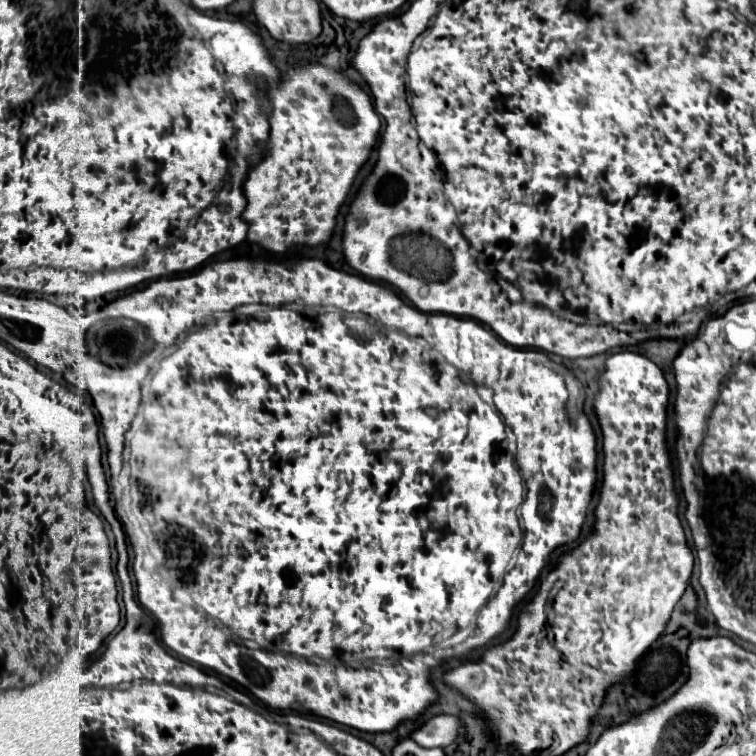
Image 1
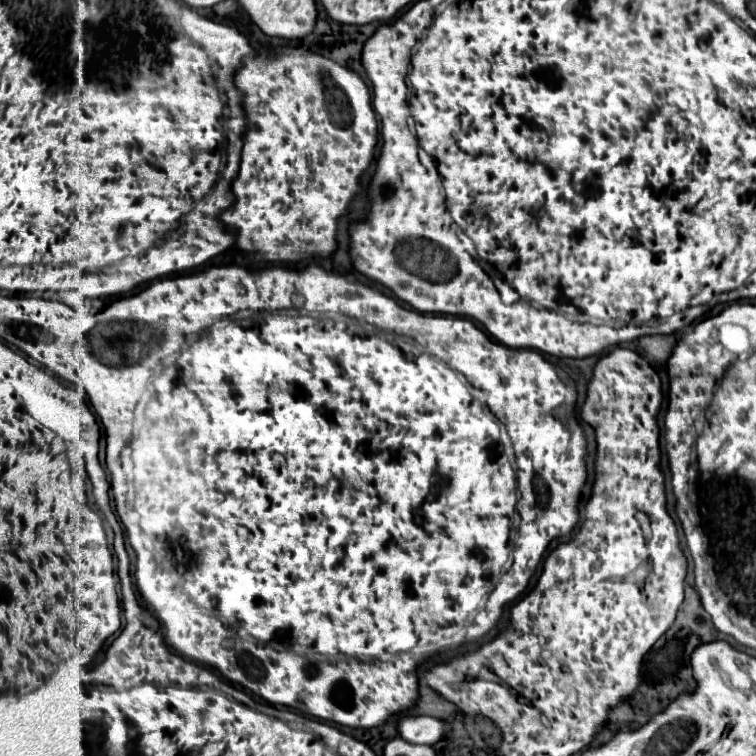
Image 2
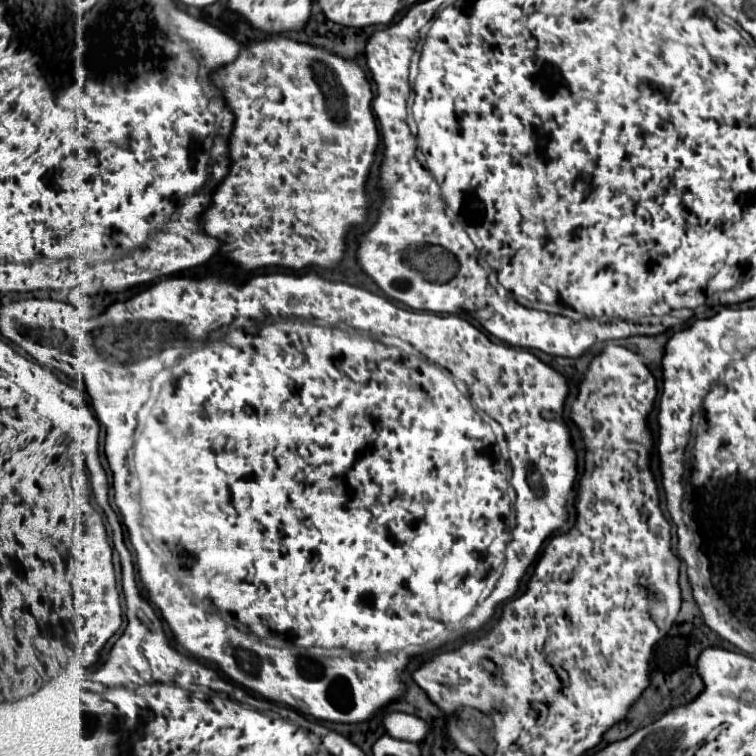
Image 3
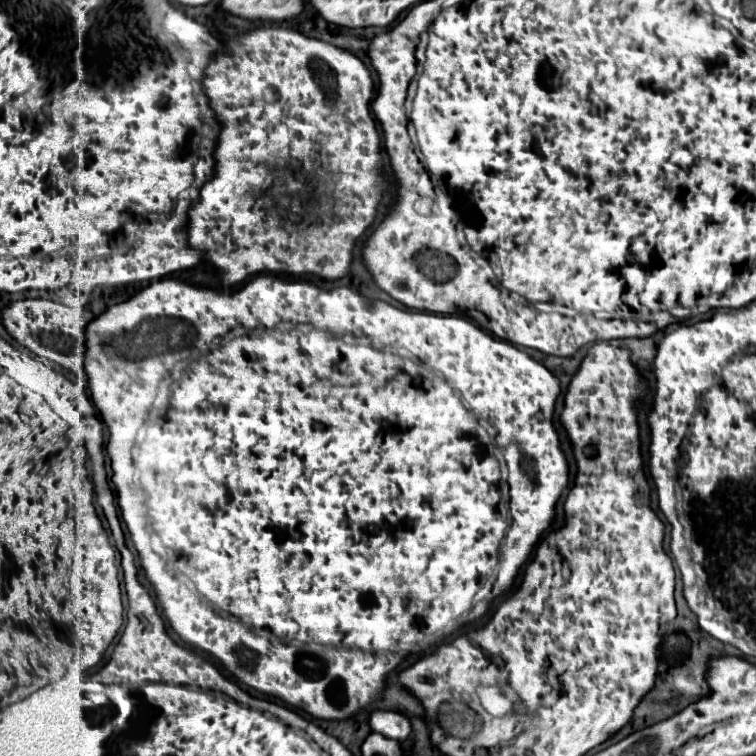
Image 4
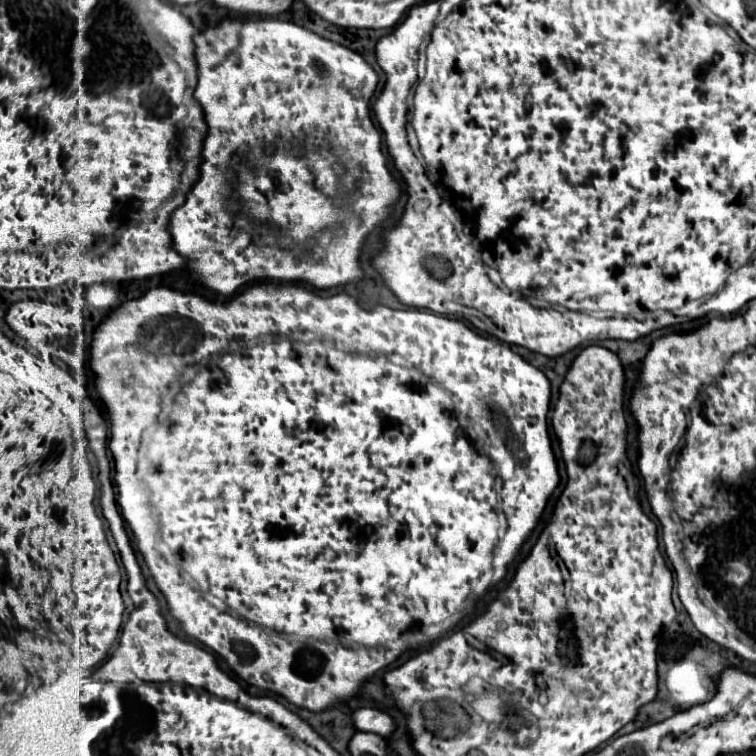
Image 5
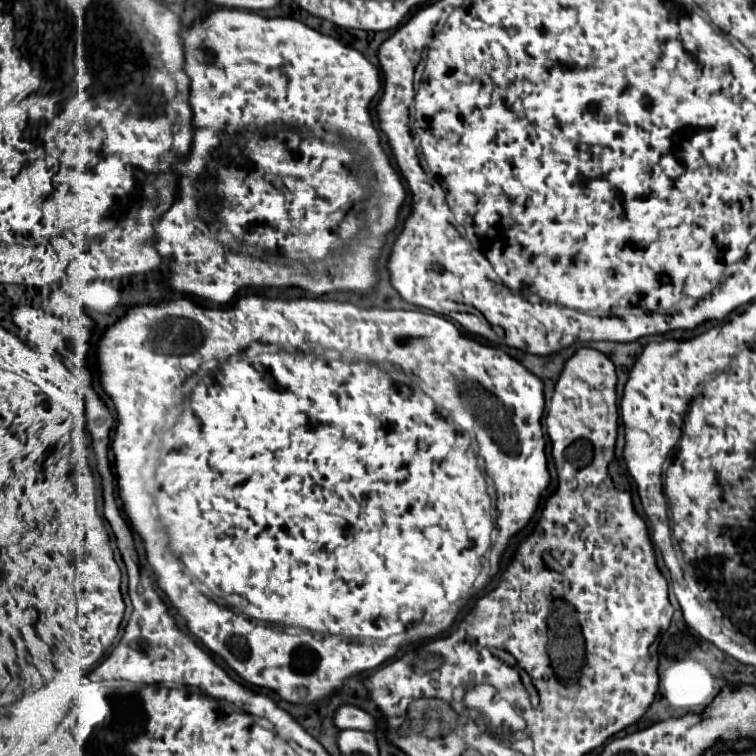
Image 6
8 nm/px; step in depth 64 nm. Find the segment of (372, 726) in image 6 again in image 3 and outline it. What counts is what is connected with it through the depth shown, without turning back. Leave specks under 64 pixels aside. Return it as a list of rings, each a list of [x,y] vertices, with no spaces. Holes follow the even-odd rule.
[[[386,712],[382,716],[382,728],[388,736],[406,742],[420,742],[428,732],[424,720],[404,712]]]

